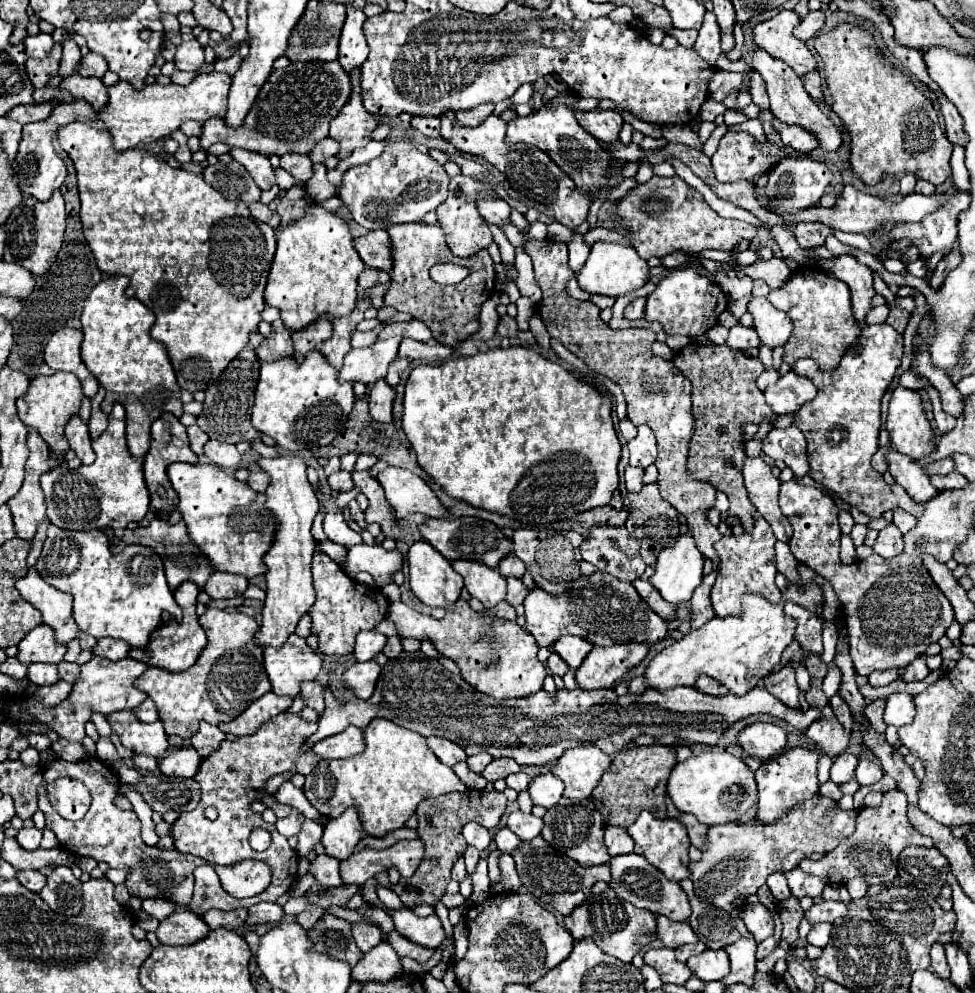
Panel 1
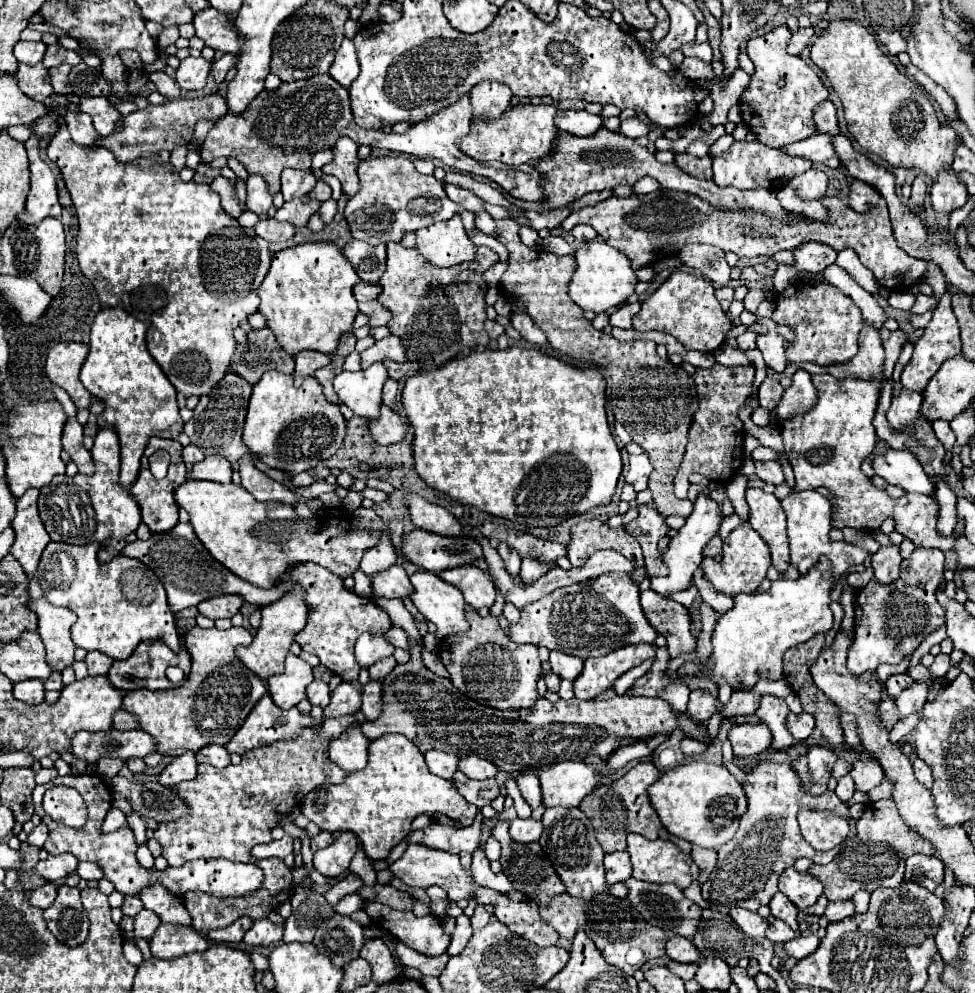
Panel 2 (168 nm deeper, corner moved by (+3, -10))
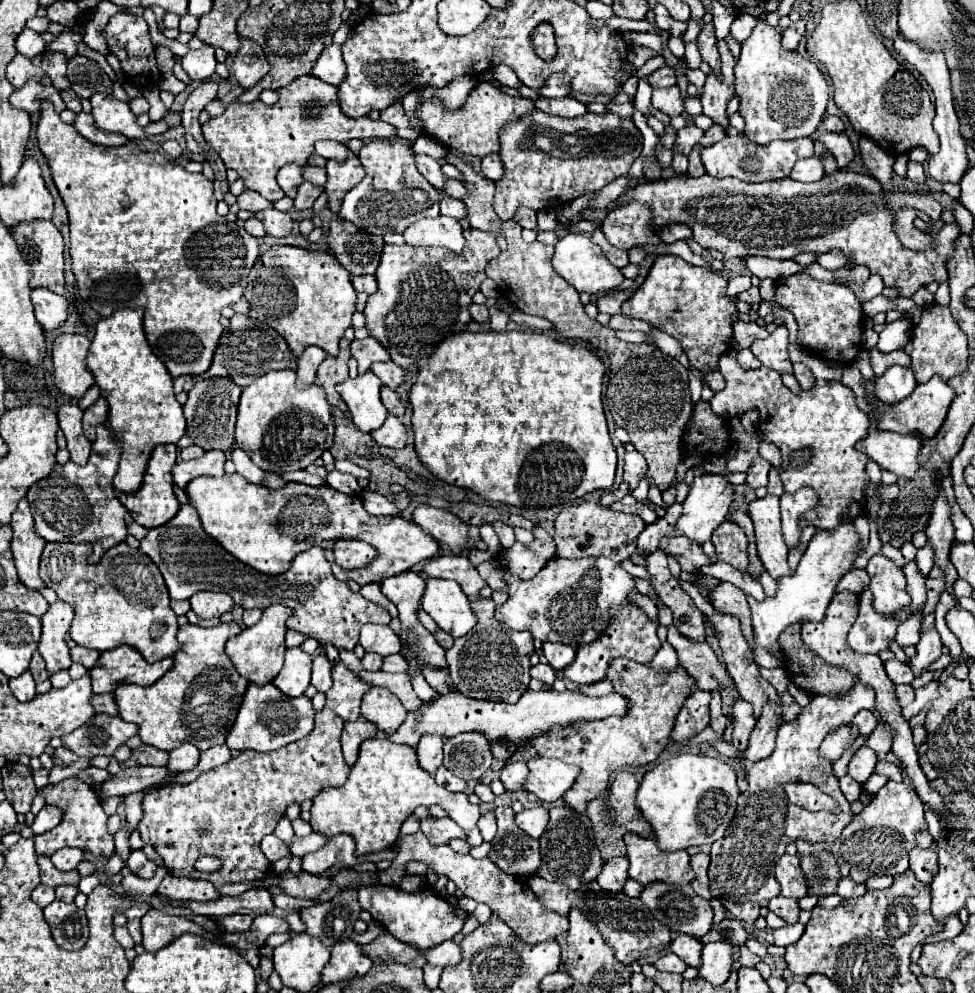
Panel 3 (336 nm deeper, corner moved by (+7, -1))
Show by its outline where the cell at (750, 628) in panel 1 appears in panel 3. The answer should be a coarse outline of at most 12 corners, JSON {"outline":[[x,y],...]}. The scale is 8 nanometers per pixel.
{"outline":[[850,514],[812,536],[794,576],[752,610],[754,660],[788,624],[824,620],[836,584],[860,554]]}

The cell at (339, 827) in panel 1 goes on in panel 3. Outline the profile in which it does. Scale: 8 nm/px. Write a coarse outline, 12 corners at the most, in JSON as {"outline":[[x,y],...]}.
{"outline":[[338,834],[320,850],[302,856],[302,870],[324,874],[328,868],[380,860],[392,861],[398,845],[356,857],[354,841]]}

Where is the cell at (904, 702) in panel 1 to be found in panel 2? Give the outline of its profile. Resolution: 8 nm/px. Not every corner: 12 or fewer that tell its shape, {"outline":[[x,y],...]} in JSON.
{"outline":[[914,683],[894,703],[898,721],[920,713],[928,683]]}

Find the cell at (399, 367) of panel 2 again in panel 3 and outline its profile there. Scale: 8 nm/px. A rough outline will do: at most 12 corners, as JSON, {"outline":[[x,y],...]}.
{"outline":[[392,360],[372,364],[372,372],[390,390],[406,380]]}

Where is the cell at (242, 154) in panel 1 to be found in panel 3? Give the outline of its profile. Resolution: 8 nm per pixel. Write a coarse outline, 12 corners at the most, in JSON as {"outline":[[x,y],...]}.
{"outline":[[244,190],[238,196],[238,206],[248,212],[262,212],[272,208],[254,190]]}

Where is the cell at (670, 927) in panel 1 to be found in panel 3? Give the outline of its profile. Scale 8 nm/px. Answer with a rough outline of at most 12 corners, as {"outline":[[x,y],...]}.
{"outline":[[678,934],[670,950],[688,966],[700,968],[702,942]]}

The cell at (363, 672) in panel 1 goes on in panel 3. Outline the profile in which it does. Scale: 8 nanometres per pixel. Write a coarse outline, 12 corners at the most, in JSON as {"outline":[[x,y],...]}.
{"outline":[[372,686],[362,716],[394,734],[408,710],[388,688]]}

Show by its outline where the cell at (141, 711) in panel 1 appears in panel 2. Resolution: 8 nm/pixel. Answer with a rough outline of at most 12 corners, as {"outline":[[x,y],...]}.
{"outline":[[126,709],[114,715],[114,729],[140,729],[136,717]]}

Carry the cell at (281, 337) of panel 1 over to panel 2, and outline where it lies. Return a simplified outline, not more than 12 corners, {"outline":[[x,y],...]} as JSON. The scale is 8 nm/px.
{"outline":[[272,329],[250,331],[230,363],[254,385],[270,369],[292,373],[294,359]]}

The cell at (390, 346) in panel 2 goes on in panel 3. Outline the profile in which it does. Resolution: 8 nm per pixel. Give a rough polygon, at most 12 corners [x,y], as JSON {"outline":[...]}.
{"outline":[[370,336],[354,340],[358,374],[374,362],[390,360],[386,348]]}

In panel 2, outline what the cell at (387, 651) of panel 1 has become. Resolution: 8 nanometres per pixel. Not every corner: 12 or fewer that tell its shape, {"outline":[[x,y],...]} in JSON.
{"outline":[[394,655],[368,669],[370,679],[382,681],[394,667]]}

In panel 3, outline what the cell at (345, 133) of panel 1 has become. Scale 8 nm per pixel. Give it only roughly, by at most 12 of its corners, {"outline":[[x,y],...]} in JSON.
{"outline":[[358,156],[328,160],[328,208],[338,214],[344,194],[364,178]]}

